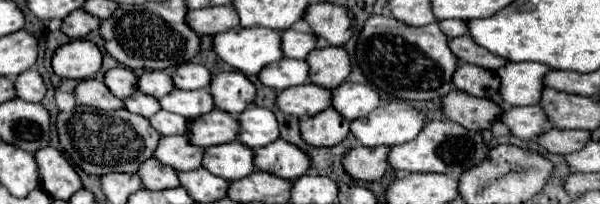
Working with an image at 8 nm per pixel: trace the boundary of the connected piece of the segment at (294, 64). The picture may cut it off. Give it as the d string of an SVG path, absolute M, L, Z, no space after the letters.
M281 58L279 62L263 68L259 78L265 86L281 92L285 88L301 86L301 84L309 82L309 64L305 60Z

